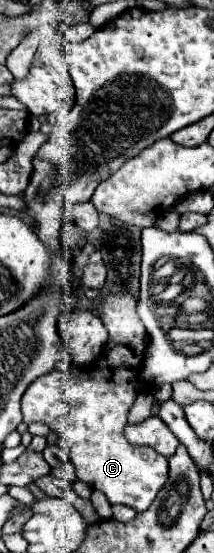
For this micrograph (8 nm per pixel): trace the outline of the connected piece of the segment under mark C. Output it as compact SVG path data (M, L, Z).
M128 291L108 293L98 305L98 317L108 329L104 355L94 367L74 373L54 369L26 389L22 395L24 423L46 423L57 433L57 444L76 467L76 477L92 489L102 491L112 505L128 505L146 511L168 479L168 459L148 447L134 447L124 437L124 425L134 399L150 385L140 383L140 367L148 347L148 333L136 313L136 297Z

